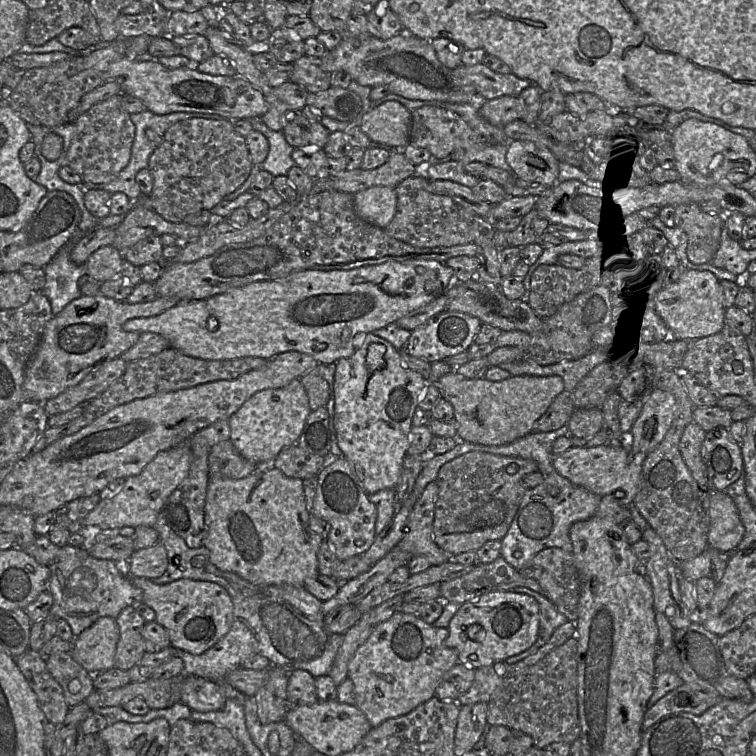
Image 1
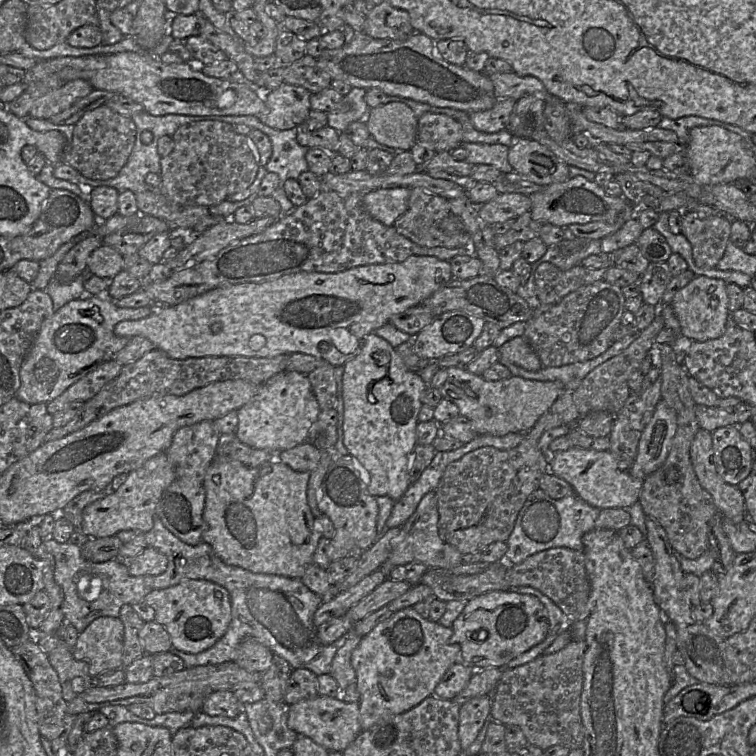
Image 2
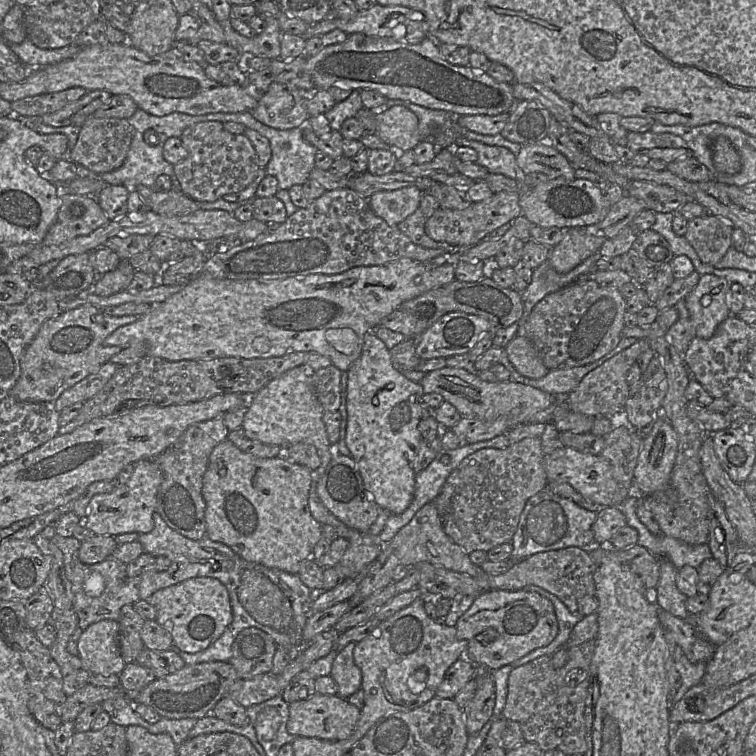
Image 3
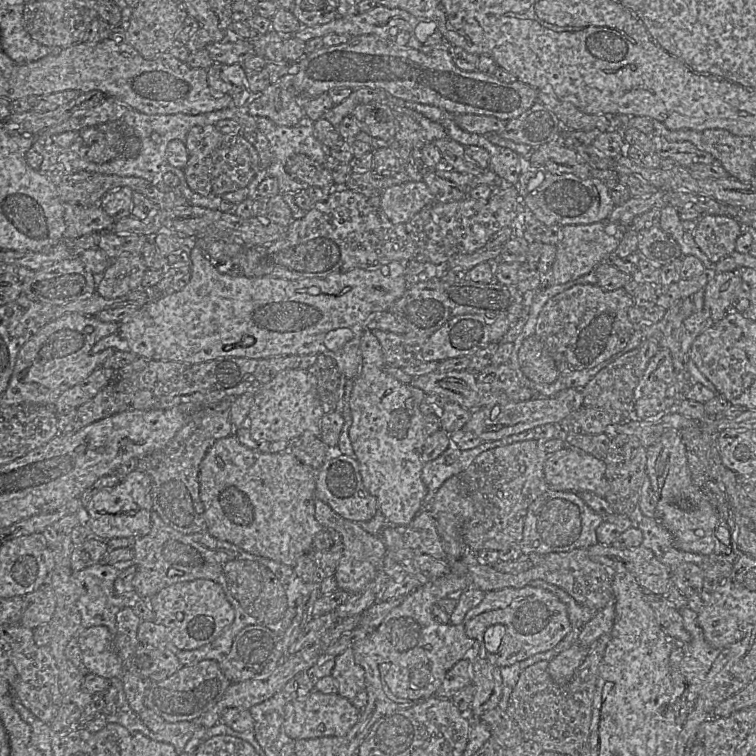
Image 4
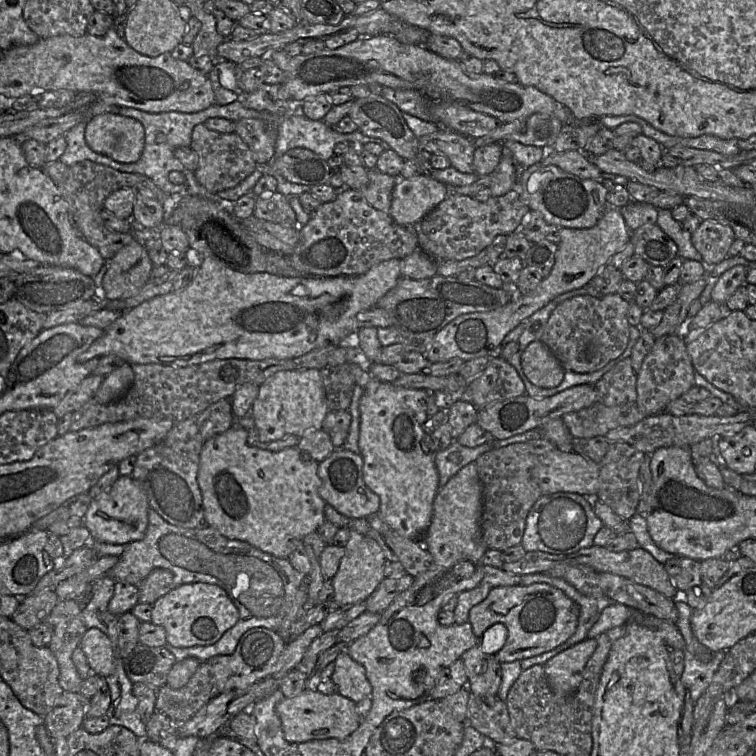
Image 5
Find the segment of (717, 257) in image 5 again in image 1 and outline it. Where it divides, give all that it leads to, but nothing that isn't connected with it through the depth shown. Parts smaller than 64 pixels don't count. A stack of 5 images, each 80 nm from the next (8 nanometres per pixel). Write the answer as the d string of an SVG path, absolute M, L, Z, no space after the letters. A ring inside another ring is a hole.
M680 204L675 207L675 226L688 238L687 258L694 264L708 264L714 259L721 242L721 232L725 224L724 215L713 215L702 211L698 204Z

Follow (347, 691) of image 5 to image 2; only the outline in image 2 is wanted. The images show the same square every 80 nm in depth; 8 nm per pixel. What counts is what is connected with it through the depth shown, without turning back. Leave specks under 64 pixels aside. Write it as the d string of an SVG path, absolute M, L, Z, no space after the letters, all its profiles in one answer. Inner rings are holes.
M351 630L338 643L338 649L331 664L330 675L337 682L340 694L347 686L356 682L356 673L351 664L351 655L361 639L361 636Z

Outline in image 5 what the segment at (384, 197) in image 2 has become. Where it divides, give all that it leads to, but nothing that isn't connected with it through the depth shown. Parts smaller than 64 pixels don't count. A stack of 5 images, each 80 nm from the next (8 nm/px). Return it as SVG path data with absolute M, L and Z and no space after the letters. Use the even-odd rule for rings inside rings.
M426 175L399 178L392 192L389 215L399 225L411 227L449 195L449 187Z

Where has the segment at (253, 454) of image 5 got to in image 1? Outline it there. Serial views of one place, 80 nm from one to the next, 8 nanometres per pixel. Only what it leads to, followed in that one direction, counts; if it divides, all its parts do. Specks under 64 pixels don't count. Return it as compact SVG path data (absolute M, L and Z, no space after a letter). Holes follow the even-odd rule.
M271 464L259 466L252 474L242 479L227 479L223 477L209 476L207 496L205 501L205 525L206 536L203 545L209 550L210 561L219 570L233 572L254 585L293 585L303 586L308 578L316 577L318 571L318 551L324 541L321 535L315 533L309 526L309 513L305 497L305 481L297 478L290 478L284 475L279 469Z

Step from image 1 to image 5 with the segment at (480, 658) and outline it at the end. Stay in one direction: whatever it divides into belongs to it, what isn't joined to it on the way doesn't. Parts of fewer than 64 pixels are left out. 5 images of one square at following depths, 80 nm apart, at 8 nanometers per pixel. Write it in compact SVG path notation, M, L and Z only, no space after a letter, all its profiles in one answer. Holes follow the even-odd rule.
M533 583L492 588L487 598L470 610L468 622L479 642L493 625L501 623L506 627L506 641L494 655L502 664L522 661L557 648L575 633L579 613L579 606L561 590L545 583Z

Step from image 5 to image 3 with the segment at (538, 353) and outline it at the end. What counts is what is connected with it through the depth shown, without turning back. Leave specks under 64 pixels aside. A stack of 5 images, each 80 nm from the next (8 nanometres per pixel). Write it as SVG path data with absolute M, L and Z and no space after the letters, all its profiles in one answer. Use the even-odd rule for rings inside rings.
M526 336L514 337L504 348L510 362L523 376L540 379L550 370L544 365L537 349Z

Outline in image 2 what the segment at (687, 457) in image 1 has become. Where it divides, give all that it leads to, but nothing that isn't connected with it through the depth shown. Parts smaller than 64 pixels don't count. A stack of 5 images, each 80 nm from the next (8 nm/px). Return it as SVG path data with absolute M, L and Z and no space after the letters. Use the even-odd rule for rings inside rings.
M702 428L699 429L690 447L690 458L699 483L711 495L718 512L734 523L747 521L745 500L742 492L737 486L726 483L717 473L715 464L713 462L711 432Z

